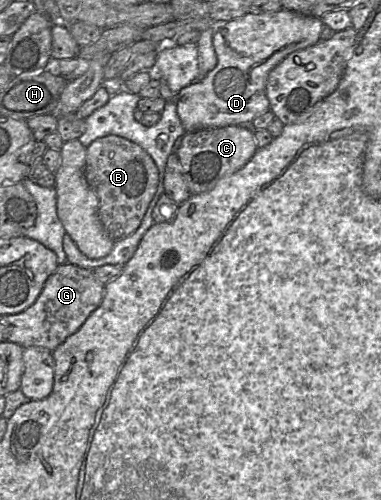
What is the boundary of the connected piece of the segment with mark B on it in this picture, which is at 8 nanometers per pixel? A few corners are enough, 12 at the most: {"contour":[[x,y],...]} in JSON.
{"contour":[[117,135],[86,149],[85,177],[115,242],[140,226],[159,171]]}

